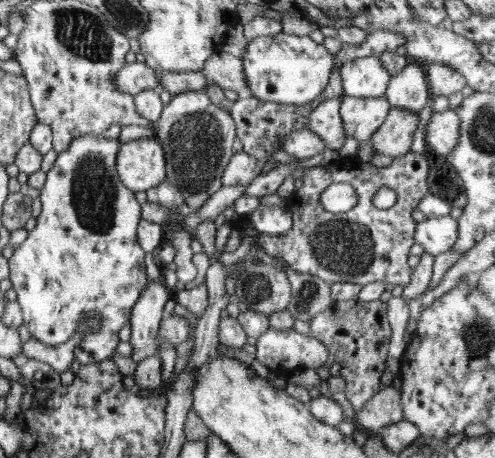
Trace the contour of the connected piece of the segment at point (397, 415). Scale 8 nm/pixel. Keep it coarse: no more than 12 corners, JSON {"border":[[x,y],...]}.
{"border":[[381,389],[356,413],[379,433],[403,419],[401,390]]}

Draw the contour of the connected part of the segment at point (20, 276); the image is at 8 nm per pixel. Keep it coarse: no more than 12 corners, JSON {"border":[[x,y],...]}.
{"border":[[74,138],[9,258],[23,324],[82,365],[146,285],[119,139]]}

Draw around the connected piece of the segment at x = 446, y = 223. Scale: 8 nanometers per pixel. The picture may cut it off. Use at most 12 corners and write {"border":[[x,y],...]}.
{"border":[[449,214],[416,226],[414,242],[436,256],[458,239],[458,221]]}

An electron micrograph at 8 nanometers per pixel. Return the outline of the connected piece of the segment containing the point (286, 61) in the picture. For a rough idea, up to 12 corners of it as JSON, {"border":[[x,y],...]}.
{"border":[[308,35],[250,40],[250,96],[294,105],[326,89],[334,55]]}

